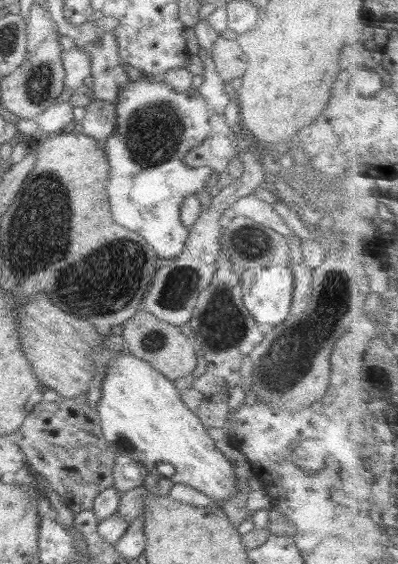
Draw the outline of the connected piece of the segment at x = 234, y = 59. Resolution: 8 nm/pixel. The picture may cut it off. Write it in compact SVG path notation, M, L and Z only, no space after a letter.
M218 37L211 48L211 59L215 64L217 74L223 80L240 78L246 72L246 53L234 37Z

